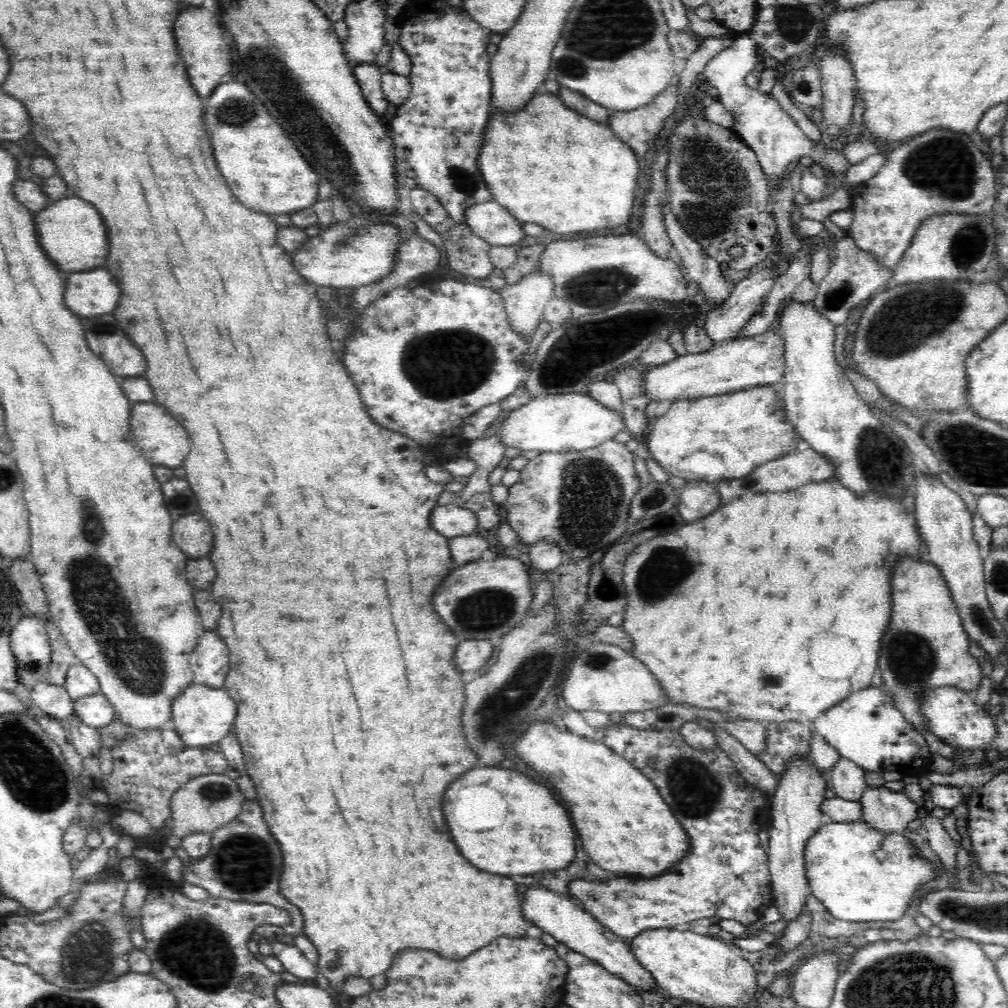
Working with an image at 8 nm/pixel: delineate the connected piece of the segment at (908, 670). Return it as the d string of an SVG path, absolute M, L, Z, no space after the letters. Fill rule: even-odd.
M906 556L906 557L912 557L913 560L922 560L922 564L906 564L906 568L902 568L902 576L898 576L898 580L891 580L892 584L892 600L893 600L893 608L892 608L892 616L890 616L890 624L888 628L886 628L886 632L882 634L882 640L881 640L881 652L879 655L879 673L881 674L882 680L884 680L884 686L886 686L886 690L888 690L889 695L892 696L892 700L894 701L894 707L902 713L902 716L906 719L906 722L908 724L912 724L916 730L922 730L922 732L926 732L926 728L929 728L929 720L926 720L925 716L922 715L922 696L925 695L927 691L934 691L936 688L945 688L945 687L951 687L951 688L957 688L957 690L964 690L964 692L970 692L970 690L976 690L976 688L980 688L982 686L982 680L984 680L984 672L982 672L982 666L980 666L980 662L978 662L978 659L970 654L968 651L968 648L970 648L970 639L968 636L968 633L966 633L965 628L962 624L962 619L960 618L960 615L958 612L956 612L956 605L954 604L951 592L949 591L949 588L947 587L945 579L942 577L942 573L938 572L938 569L936 569L936 566L926 563L926 560L923 558L913 558L913 556Z

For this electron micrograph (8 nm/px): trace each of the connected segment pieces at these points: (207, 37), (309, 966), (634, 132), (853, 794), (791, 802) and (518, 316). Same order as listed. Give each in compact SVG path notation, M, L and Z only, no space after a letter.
M208 4L196 8L192 6L182 10L174 22L174 36L182 62L186 64L190 82L194 88L198 88L198 92L202 92L202 96L210 96L212 90L222 83L224 74L228 74L232 68L230 46L224 42L225 31L220 30L217 17L212 16L210 10Z
M279 941L272 942L272 946L272 956L280 960L286 972L303 980L317 980L319 976L317 964L310 962L302 950Z
M670 85L650 104L629 111L615 111L606 124L637 157L642 158L650 150L650 140L656 138L668 116L680 105L680 100L683 100L678 94L679 86Z
M842 756L831 768L831 781L836 796L844 800L859 801L868 788L865 769Z
M794 756L786 764L776 792L770 797L772 820L769 829L769 871L771 874L773 906L778 908L782 919L794 922L806 907L806 898L811 893L805 869L805 846L808 839L822 825L826 816L821 811L826 792L826 780L810 764L806 756Z
M534 268L516 284L508 284L500 291L496 290L504 299L510 327L514 327L526 340L531 340L546 304L555 297L553 284L548 273Z

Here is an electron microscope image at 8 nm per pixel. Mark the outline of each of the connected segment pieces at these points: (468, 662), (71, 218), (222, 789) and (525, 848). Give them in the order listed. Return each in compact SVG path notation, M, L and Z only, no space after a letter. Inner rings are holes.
M491 639L461 641L454 652L456 665L466 672L478 671L494 654L494 644Z
M62 198L50 202L46 208L38 211L34 220L40 234L41 250L63 274L88 271L106 260L106 236L102 236L102 220L98 220L98 212L94 212L94 208L86 208L82 200Z
M206 774L190 779L171 796L170 806L173 820L171 834L180 838L194 834L194 832L212 835L214 831L232 822L239 812L242 812L245 801L237 782L230 776Z
M474 768L450 784L450 792L446 792L446 822L462 856L476 868L492 874L528 876L552 872L570 866L576 858L578 836L566 808L556 800L550 788L534 784L526 776L506 768ZM478 798L482 800L482 812L488 808L488 816L468 818L476 812L474 804Z

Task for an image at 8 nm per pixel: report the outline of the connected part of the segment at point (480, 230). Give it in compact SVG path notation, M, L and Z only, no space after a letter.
M495 200L474 204L466 210L465 216L470 230L491 245L520 247L527 242L523 224Z

